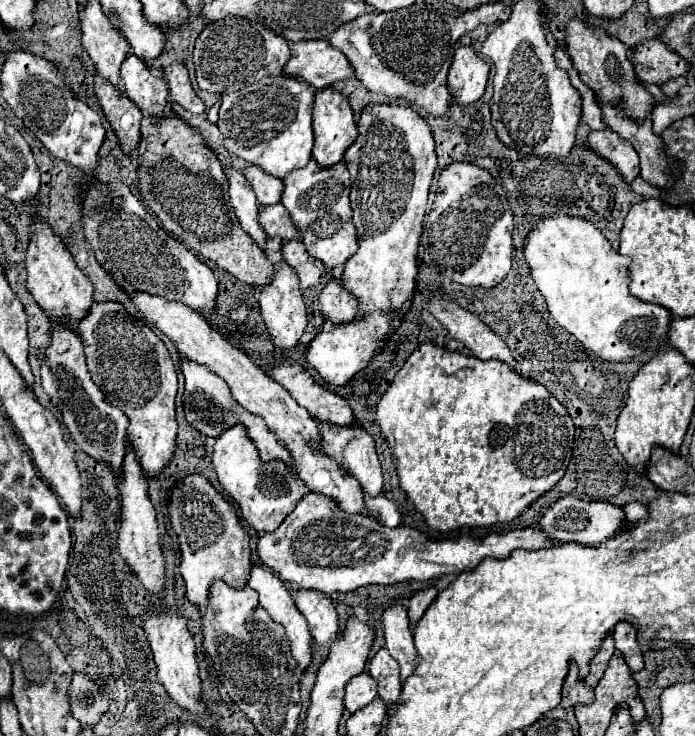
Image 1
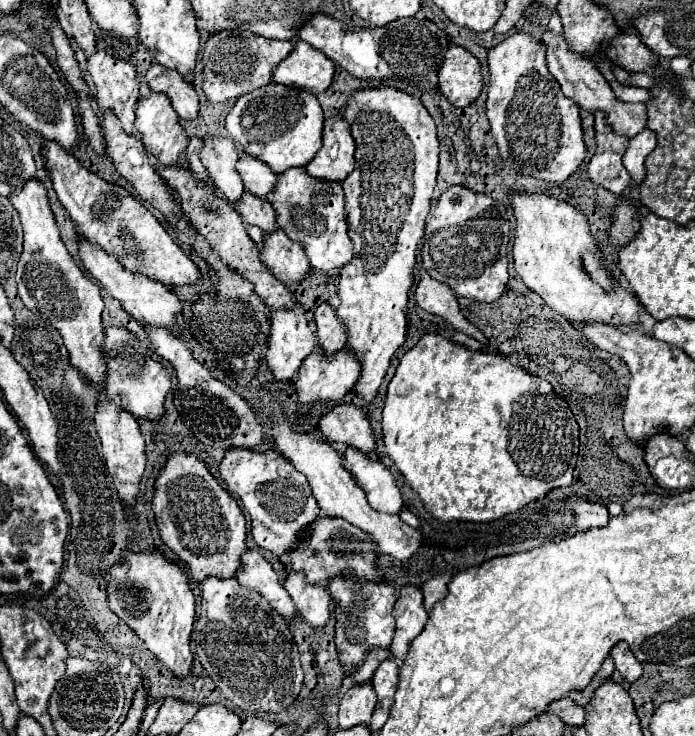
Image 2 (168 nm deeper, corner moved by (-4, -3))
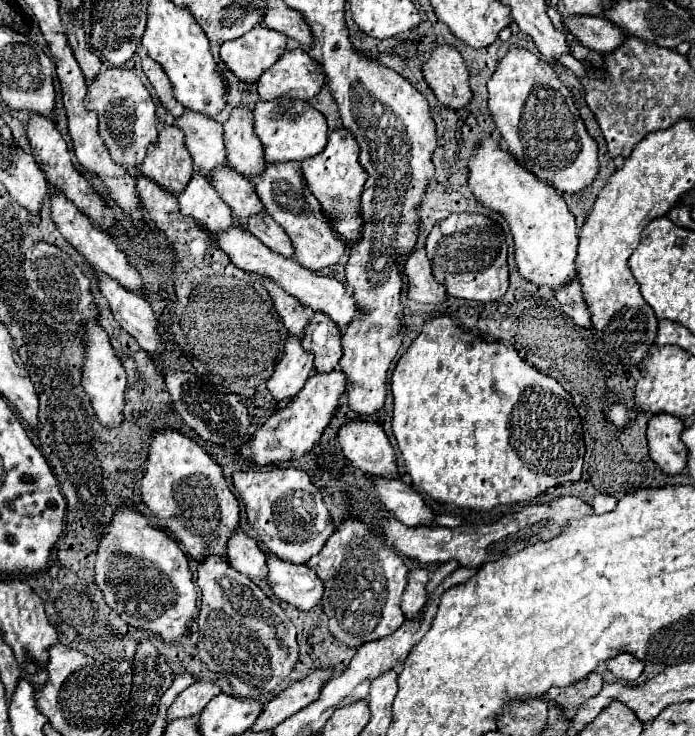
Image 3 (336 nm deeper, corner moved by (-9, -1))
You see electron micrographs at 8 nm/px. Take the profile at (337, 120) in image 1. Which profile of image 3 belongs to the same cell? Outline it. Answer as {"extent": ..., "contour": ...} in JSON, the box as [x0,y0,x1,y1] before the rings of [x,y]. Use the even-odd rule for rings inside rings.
{"extent":[303,128,367,246],"contour":[[[339,128],[329,136],[325,150],[317,156],[303,160],[303,176],[307,180],[309,190],[321,202],[323,210],[333,218],[333,230],[347,240],[347,246],[361,238],[361,212],[359,212],[359,196],[363,184],[367,180],[365,170],[359,164],[359,146],[349,130]]]}

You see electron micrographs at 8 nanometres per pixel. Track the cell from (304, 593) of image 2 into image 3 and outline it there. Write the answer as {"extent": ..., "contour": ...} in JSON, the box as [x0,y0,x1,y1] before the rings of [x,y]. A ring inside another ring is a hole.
{"extent":[267,554,325,612],"contour":[[[271,554],[267,556],[267,566],[267,582],[279,600],[295,606],[301,612],[307,612],[321,602],[325,586],[307,564],[291,564]]]}

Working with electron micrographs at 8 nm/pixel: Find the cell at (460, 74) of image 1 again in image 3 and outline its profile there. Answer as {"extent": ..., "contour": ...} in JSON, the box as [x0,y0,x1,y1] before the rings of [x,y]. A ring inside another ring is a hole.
{"extent":[423,46,471,108],"contour":[[[455,46],[435,48],[423,66],[423,74],[441,104],[463,108],[471,102],[469,68]]]}

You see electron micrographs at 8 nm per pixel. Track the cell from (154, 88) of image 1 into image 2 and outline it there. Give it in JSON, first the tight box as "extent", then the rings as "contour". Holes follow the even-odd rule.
{"extent":[136,92,190,166],"contour":[[[150,92],[148,96],[140,98],[140,104],[136,106],[136,134],[142,140],[148,154],[156,158],[162,166],[176,166],[186,154],[186,146],[190,138],[186,136],[184,128],[178,122],[176,112],[172,112],[172,104],[168,104],[166,96],[160,96],[156,92]]]}

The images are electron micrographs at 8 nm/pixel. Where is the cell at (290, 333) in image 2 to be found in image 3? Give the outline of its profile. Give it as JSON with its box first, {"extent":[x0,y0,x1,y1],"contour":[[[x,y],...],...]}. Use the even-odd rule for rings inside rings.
{"extent":[267,334,313,402],"contour":[[[291,334],[285,342],[283,358],[277,362],[271,378],[267,378],[267,388],[271,396],[279,402],[291,400],[303,388],[311,372],[313,372],[313,354],[309,354],[301,346],[301,338],[293,338]]]}

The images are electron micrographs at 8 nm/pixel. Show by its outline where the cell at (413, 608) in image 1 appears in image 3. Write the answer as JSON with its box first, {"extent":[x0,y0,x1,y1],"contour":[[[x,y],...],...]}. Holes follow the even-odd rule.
{"extent":[427,560,459,594],"contour":[[[449,560],[449,562],[445,562],[445,564],[441,564],[435,572],[433,572],[433,576],[431,576],[431,580],[429,580],[429,584],[427,584],[427,594],[433,594],[433,590],[453,572],[453,570],[457,570],[459,568],[459,564],[455,562],[455,560]]]}

